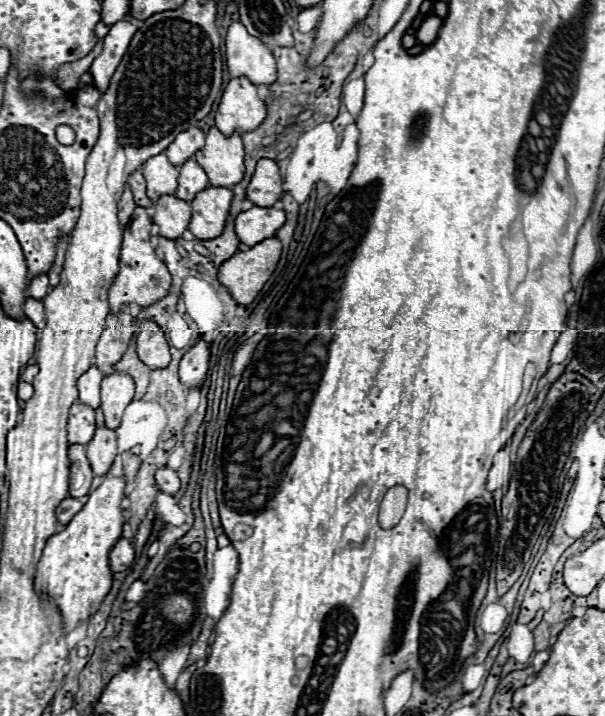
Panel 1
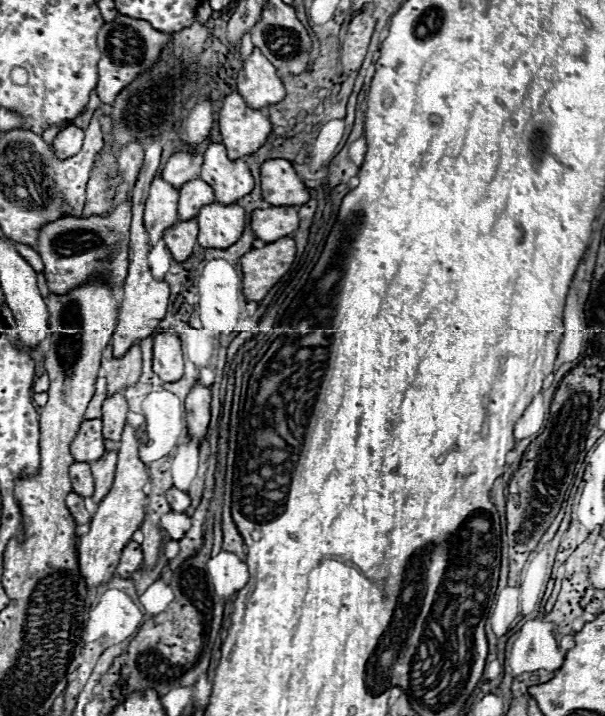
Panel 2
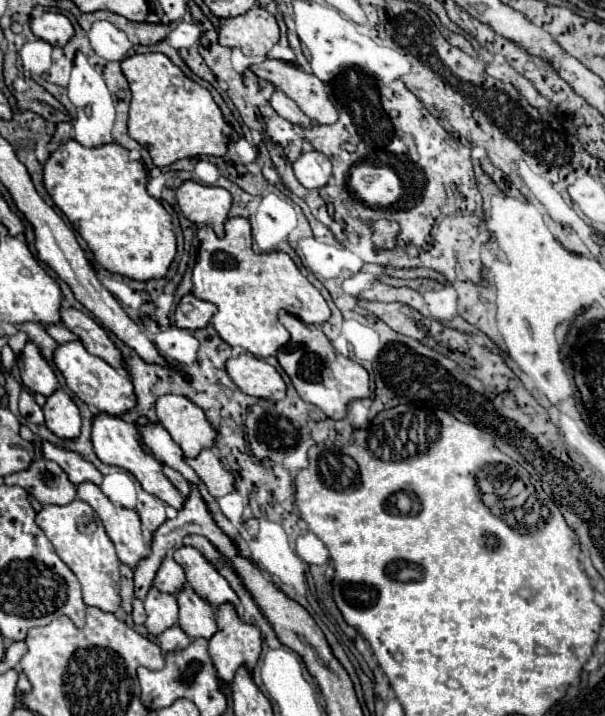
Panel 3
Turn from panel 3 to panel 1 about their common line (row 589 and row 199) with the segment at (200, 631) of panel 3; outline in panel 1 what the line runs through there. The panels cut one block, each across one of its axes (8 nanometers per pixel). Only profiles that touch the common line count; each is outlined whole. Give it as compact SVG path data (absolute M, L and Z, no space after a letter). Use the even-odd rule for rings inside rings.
M194 158L186 160L180 166L180 176L178 176L178 188L176 188L176 196L180 200L194 200L194 196L198 192L202 192L208 186L208 176L206 172L202 172L202 168L198 166L198 162Z

